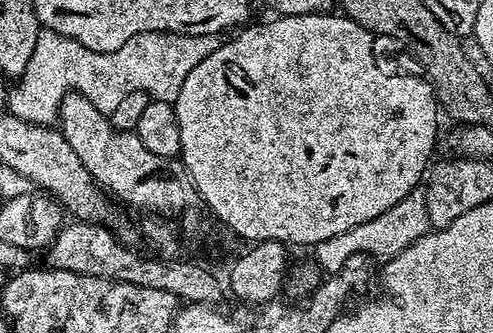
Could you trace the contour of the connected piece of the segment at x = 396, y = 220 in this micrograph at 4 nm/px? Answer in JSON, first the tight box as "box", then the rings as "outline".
{"box":[315,189,430,275],"outline":[[[418,189],[407,193],[407,197],[399,201],[399,205],[391,205],[387,213],[379,213],[379,217],[371,217],[371,221],[363,221],[363,225],[355,225],[355,229],[347,229],[347,233],[339,233],[339,237],[331,237],[327,241],[316,244],[315,263],[322,272],[334,275],[357,255],[367,255],[373,261],[377,259],[388,261],[403,253],[403,249],[415,245],[415,241],[429,234],[430,230],[427,197],[424,190]]]}

